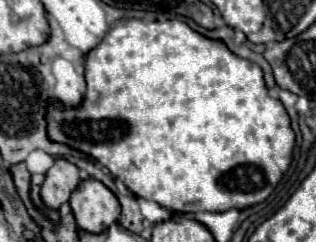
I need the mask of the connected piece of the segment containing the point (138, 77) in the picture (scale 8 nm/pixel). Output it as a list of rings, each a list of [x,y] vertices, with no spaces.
[[[130,18],[130,20],[120,20],[120,22],[112,24],[110,30],[104,34],[102,42],[100,42],[94,50],[88,50],[88,52],[86,52],[86,56],[84,56],[84,78],[86,78],[86,94],[84,94],[84,100],[82,100],[78,106],[66,106],[66,104],[62,104],[62,102],[50,102],[50,104],[48,104],[48,108],[46,108],[46,130],[48,130],[48,138],[50,138],[52,142],[66,144],[66,146],[70,146],[70,148],[74,148],[74,150],[80,150],[80,152],[92,156],[100,166],[106,166],[114,178],[122,180],[122,182],[126,184],[126,188],[128,188],[134,196],[138,196],[138,198],[152,200],[152,202],[156,202],[156,204],[162,206],[162,208],[168,208],[168,210],[172,210],[172,212],[184,212],[184,214],[188,214],[188,212],[190,212],[190,214],[196,214],[196,212],[226,212],[226,210],[230,210],[230,208],[242,210],[242,208],[246,208],[246,206],[254,206],[254,204],[266,200],[266,198],[270,196],[270,192],[274,190],[274,186],[280,182],[282,174],[284,174],[284,172],[288,170],[288,166],[290,166],[292,148],[294,148],[294,132],[292,132],[292,128],[290,128],[290,118],[288,118],[286,110],[282,108],[282,102],[268,96],[268,88],[266,88],[266,84],[264,84],[264,76],[262,76],[260,66],[256,66],[256,64],[250,62],[250,60],[238,58],[238,56],[232,54],[222,42],[218,42],[218,40],[208,40],[208,38],[200,36],[198,32],[194,32],[194,30],[192,30],[186,22],[182,22],[182,20],[172,18],[172,20],[164,20],[164,22],[144,22],[144,20]]]

